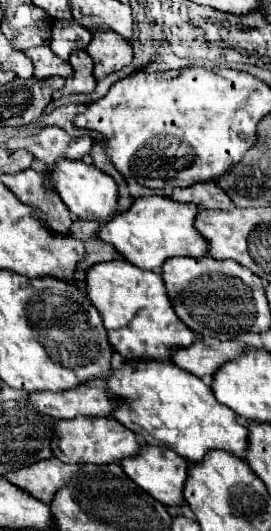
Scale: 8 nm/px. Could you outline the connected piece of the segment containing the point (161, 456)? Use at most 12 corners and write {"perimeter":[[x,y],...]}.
{"perimeter":[[143,445],[121,461],[159,503],[183,505],[189,463]]}

